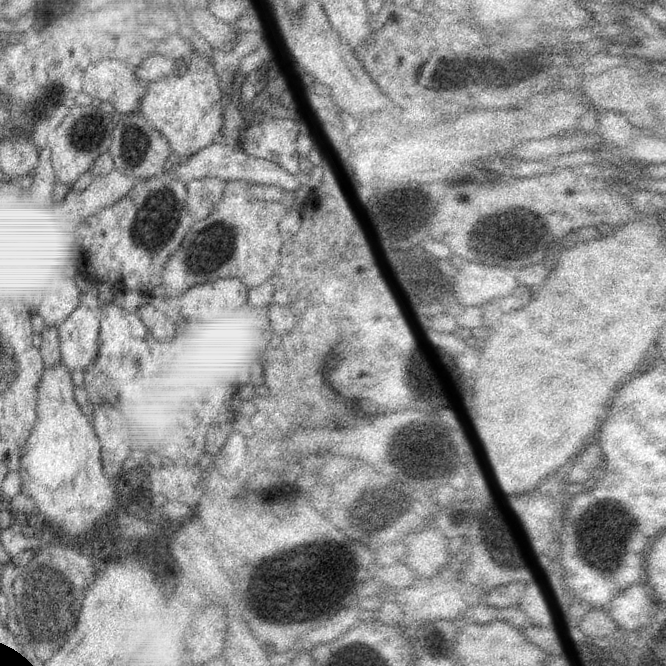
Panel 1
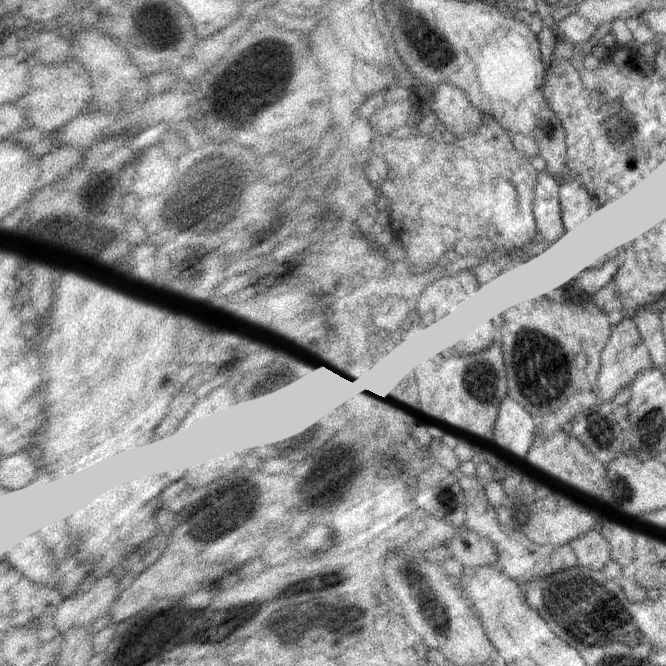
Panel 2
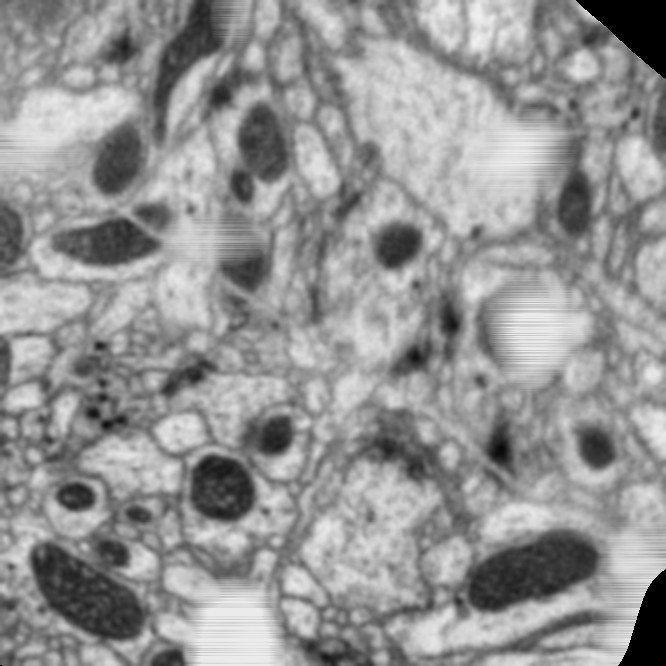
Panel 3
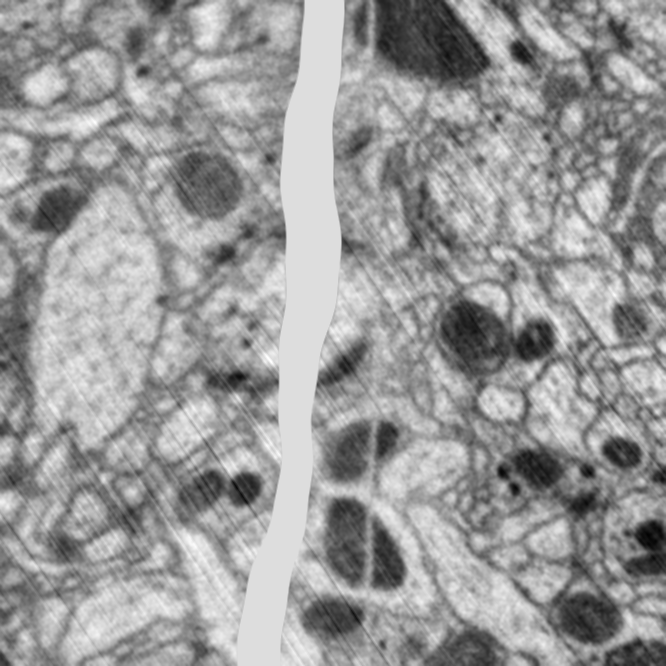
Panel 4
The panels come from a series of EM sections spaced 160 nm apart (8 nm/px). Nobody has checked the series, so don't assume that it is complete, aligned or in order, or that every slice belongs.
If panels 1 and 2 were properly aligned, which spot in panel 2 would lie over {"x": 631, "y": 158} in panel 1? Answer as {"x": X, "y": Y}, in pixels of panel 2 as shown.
{"x": 153, "y": 651}

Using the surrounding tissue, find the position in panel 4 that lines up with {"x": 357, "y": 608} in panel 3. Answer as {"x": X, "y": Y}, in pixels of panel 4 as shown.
{"x": 553, "y": 164}

